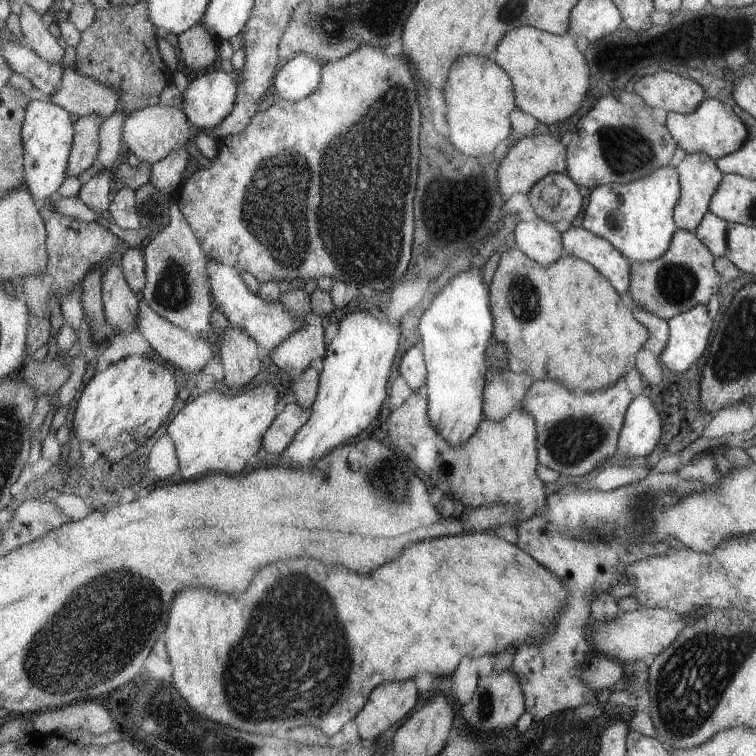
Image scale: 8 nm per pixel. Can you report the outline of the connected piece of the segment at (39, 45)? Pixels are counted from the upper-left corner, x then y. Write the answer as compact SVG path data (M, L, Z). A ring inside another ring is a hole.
M20 2L20 15L18 18L22 37L19 45L30 48L44 61L55 63L63 68L63 55L65 49L59 46L47 31L48 25L41 21L40 13L35 12L27 3Z

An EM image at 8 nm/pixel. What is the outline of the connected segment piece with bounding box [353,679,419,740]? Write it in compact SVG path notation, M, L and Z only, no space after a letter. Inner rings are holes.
M413 680L379 683L370 692L362 710L354 716L361 739L374 740L395 722L405 718L419 695Z

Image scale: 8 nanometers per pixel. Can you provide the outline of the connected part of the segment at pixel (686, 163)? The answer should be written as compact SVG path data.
M686 153L681 162L677 164L676 169L680 191L673 208L674 223L681 230L694 231L702 222L704 215L709 212L710 200L717 191L724 174L719 170L717 161L705 153Z

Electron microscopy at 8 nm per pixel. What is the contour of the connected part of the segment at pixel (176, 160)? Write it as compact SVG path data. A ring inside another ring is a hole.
M185 146L171 151L165 158L149 166L148 182L162 193L176 193L182 180L181 173L185 171L188 160Z

